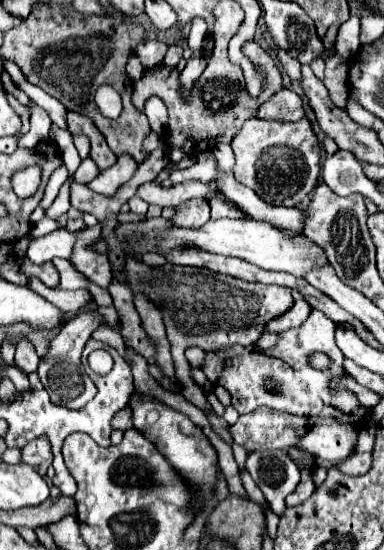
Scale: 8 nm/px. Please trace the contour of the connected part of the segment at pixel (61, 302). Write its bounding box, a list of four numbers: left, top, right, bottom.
[28,277,90,311]

